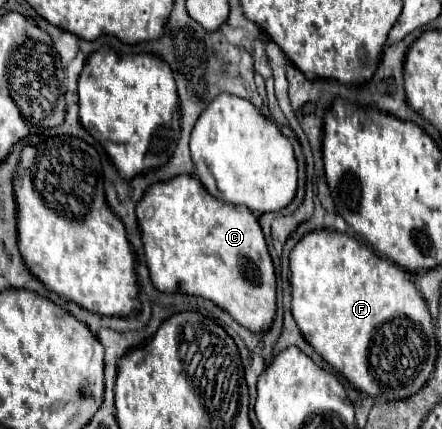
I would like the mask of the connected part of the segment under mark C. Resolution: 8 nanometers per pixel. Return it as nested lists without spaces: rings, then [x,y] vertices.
[[[177,175],[175,179],[165,181],[165,183],[157,183],[157,185],[153,185],[147,191],[147,195],[143,197],[143,201],[137,205],[137,219],[139,219],[139,227],[141,227],[141,237],[143,237],[143,245],[145,245],[145,257],[147,257],[151,281],[153,281],[153,285],[159,291],[163,291],[163,293],[175,293],[175,291],[179,291],[179,293],[185,293],[185,295],[195,295],[195,297],[209,299],[215,305],[219,305],[223,311],[227,311],[239,325],[243,325],[245,329],[249,329],[253,333],[267,331],[271,327],[273,317],[275,317],[275,309],[277,309],[277,305],[275,305],[275,267],[273,267],[273,261],[271,261],[271,255],[269,255],[263,231],[261,231],[261,225],[259,225],[257,217],[247,207],[229,205],[225,201],[219,201],[213,195],[205,193],[205,189],[203,189],[203,195],[201,195],[201,183],[195,177]]]

